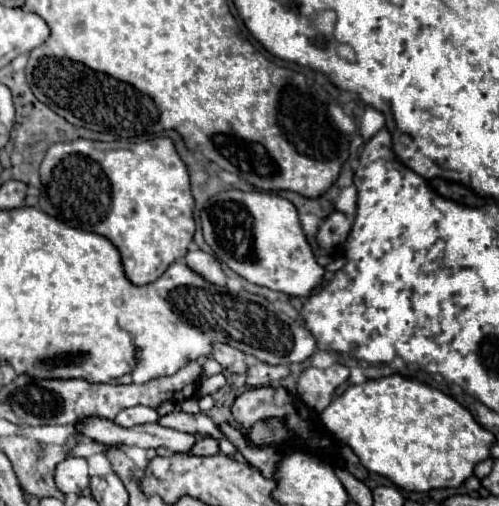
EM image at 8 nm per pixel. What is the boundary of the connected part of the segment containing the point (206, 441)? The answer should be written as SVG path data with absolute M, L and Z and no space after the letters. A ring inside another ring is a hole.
M199 437L197 445L193 445L193 449L191 449L189 453L193 453L193 455L203 455L203 457L207 457L207 455L217 455L217 453L219 453L219 441L213 439L213 437Z

